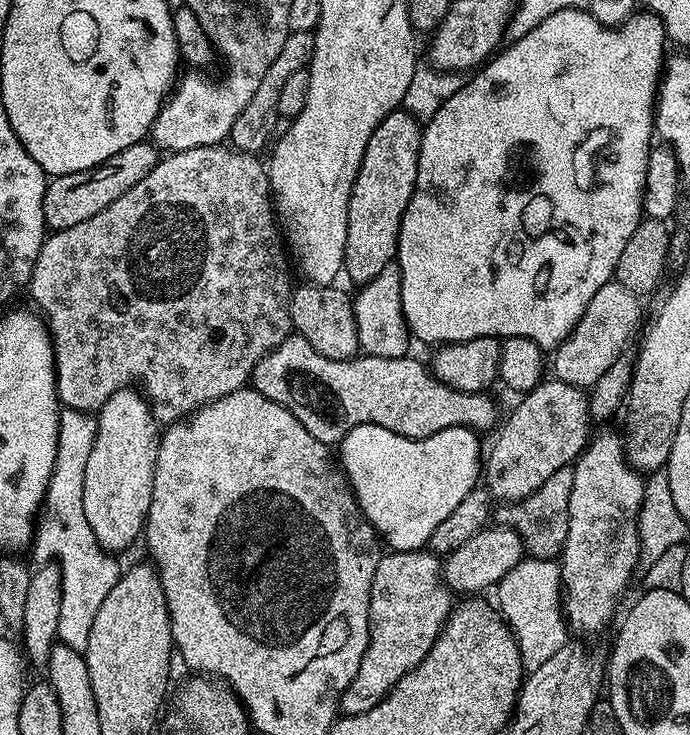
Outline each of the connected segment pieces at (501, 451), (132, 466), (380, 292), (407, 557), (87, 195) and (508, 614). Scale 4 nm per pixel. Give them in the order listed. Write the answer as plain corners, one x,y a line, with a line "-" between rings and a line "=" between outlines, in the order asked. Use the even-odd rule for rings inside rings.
545,378
537,388
523,393
517,400
520,401
516,409
505,420
503,417
495,433
496,445
489,452
487,449
482,464
483,487
496,502
521,500
534,494
554,470
569,467
590,439
589,397
581,389
555,378
=
135,387
119,388
100,408
95,417
96,441
90,458
86,461
86,482
82,486
82,506
94,538
109,554
120,554
123,548
141,539
144,523
150,510
150,498
154,490
154,466
158,458
161,433
158,421
152,415
151,403
=
393,262
378,274
378,278
370,278
370,282
359,285
352,305
354,306
354,322
358,326
358,342
360,352
378,358
398,358
409,355
408,340
410,333
408,323
402,310
402,274
400,265
=
385,551
378,570
374,570
370,590
368,649
362,666
358,666
358,674
354,674
354,682
338,698
339,711
345,716
357,716
374,710
388,691
430,654
453,607
454,593
444,582
442,560
435,552
=
141,142
134,146
126,146
126,150
118,150
114,158
106,158
106,162
90,170
51,177
42,202
45,225
52,232
61,232
70,226
78,226
78,222
86,222
86,218
94,218
98,210
106,210
110,202
122,198
122,194
126,194
130,186
138,186
138,182
142,182
142,178
146,178
146,174
154,170
157,159
156,145
151,142
=
527,557
514,566
496,587
498,608
519,643
527,671
542,666
568,642
570,632
563,615
563,584
559,561

